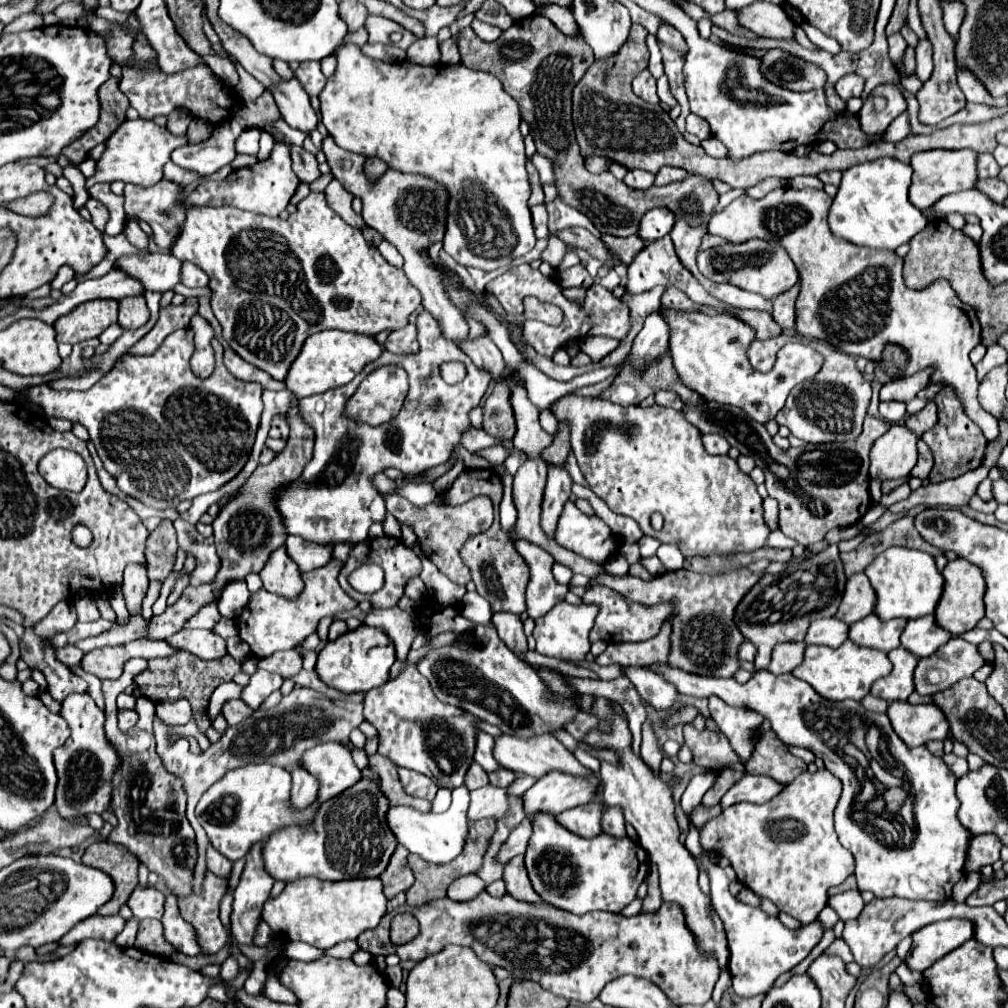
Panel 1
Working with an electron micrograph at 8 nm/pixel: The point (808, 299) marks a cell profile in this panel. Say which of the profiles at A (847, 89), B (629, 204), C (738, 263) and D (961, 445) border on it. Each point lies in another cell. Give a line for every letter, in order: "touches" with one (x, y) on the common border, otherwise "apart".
A: apart
B: touches (708, 218)
C: touches (772, 243)
D: touches (966, 412)

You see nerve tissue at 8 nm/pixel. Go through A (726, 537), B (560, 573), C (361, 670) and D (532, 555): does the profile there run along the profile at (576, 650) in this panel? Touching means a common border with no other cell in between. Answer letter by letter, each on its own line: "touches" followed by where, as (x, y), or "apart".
A: apart
B: apart
C: apart
D: touches (550, 609)

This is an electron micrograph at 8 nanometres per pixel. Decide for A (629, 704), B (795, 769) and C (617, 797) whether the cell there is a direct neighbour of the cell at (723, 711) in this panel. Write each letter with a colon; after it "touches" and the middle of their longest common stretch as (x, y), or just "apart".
A: apart
B: touches (751, 753)
C: apart

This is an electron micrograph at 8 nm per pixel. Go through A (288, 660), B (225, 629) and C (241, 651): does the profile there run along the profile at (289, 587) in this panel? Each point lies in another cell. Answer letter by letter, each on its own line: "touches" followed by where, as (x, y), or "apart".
A: apart
B: apart
C: apart

